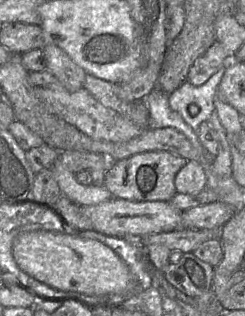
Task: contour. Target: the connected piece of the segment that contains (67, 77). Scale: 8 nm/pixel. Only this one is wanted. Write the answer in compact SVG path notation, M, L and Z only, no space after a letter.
M45 44L43 53L46 69L68 90L76 91L83 88L86 72L63 49L54 44Z

